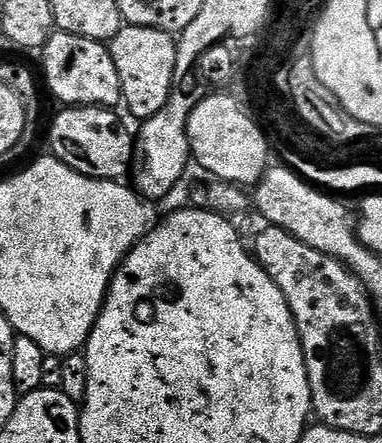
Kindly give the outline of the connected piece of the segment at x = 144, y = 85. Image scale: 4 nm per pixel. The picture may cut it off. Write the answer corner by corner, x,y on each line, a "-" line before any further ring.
123,26
109,41
110,57
122,83
122,100
138,122
152,118
168,102
174,91
178,46
175,37
158,28

